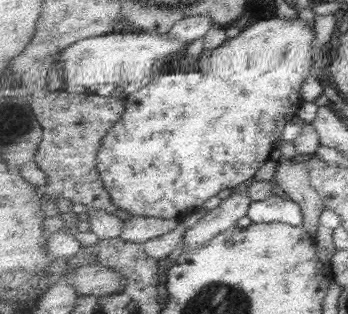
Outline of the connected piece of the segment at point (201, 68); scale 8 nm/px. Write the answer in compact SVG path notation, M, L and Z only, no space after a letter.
M276 16L262 19L242 31L236 38L228 39L219 49L204 50L202 60L198 60L198 63L194 64L191 69L187 68L185 52L178 54L178 57L172 60L171 64L174 65L169 68L168 72L160 74L151 83L126 97L126 113L118 125L106 136L99 155L100 173L116 205L132 213L132 216L184 220L186 216L202 209L210 198L217 197L220 192L236 190L242 185L253 183L255 174L260 172L260 168L264 168L266 162L271 161L272 152L277 148L276 143L282 141L288 122L292 122L302 108L302 103L304 103L302 89L312 76L312 70L316 64L316 37L315 25L311 26L299 18L286 20Z

